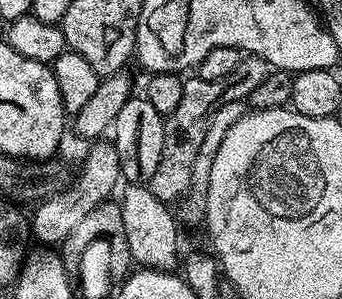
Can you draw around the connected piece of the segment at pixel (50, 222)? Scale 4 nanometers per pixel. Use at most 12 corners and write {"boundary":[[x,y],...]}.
{"boundary":[[95,141],[66,191],[38,204],[30,234],[61,245],[120,186],[114,142]]}

